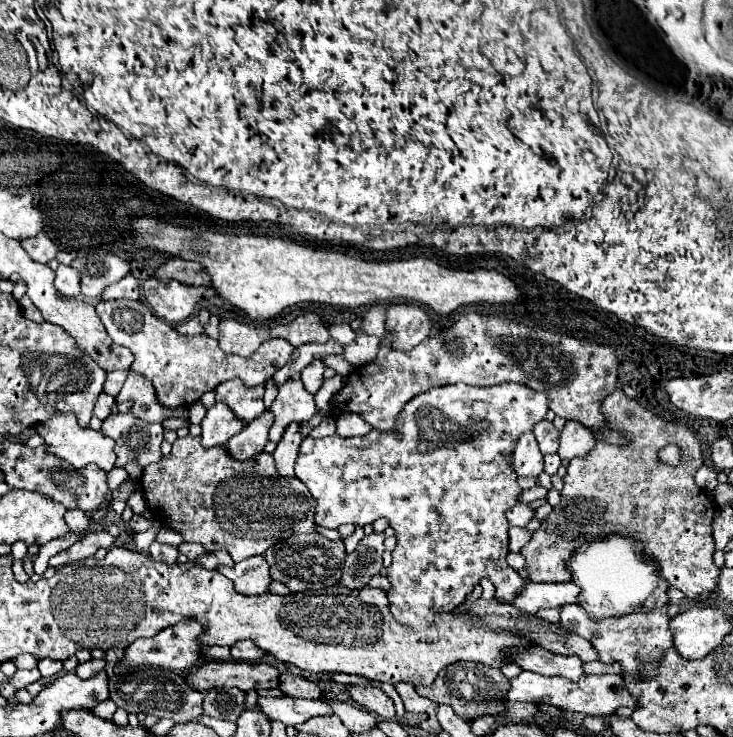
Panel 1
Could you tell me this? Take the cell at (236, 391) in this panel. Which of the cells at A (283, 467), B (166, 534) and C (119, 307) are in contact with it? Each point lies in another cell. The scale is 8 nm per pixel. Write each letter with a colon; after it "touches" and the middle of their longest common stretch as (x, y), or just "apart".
A: apart
B: apart
C: touches (242, 381)

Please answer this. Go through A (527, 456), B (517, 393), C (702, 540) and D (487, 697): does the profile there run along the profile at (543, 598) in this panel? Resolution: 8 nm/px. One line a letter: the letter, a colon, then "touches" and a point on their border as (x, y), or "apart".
A: apart
B: touches (518, 592)
C: touches (549, 582)
D: apart

